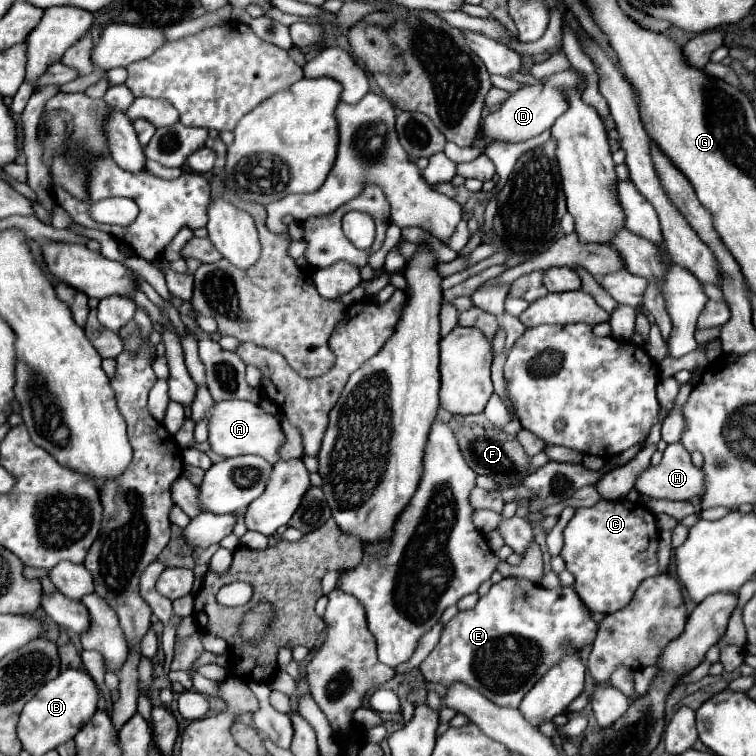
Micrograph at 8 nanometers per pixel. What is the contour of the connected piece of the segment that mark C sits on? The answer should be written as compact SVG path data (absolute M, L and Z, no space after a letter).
M600 499L592 507L582 507L576 509L576 515L570 519L570 523L564 529L564 549L562 549L562 559L566 561L566 569L574 575L574 589L580 595L582 603L592 611L592 613L614 613L622 607L626 607L636 591L636 587L648 579L658 575L658 559L656 559L656 549L658 549L658 539L660 531L656 525L654 513L650 513L644 503L636 505L628 499L620 501L606 501Z

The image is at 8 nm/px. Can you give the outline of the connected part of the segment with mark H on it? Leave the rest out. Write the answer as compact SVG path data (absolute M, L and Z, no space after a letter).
M672 443L666 447L662 461L658 467L648 467L638 479L636 479L636 491L642 495L648 495L652 499L672 499L672 501L690 501L694 497L704 495L706 491L706 477L702 469L698 469L690 461L690 453L682 447L682 443Z

